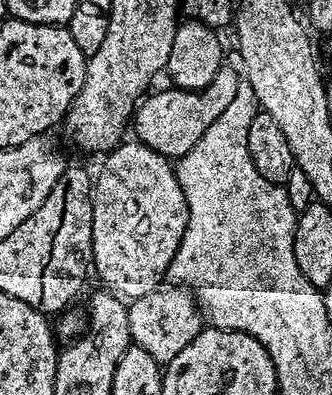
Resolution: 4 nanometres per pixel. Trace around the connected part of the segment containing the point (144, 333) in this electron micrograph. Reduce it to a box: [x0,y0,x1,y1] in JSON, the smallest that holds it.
[128,286,204,366]

